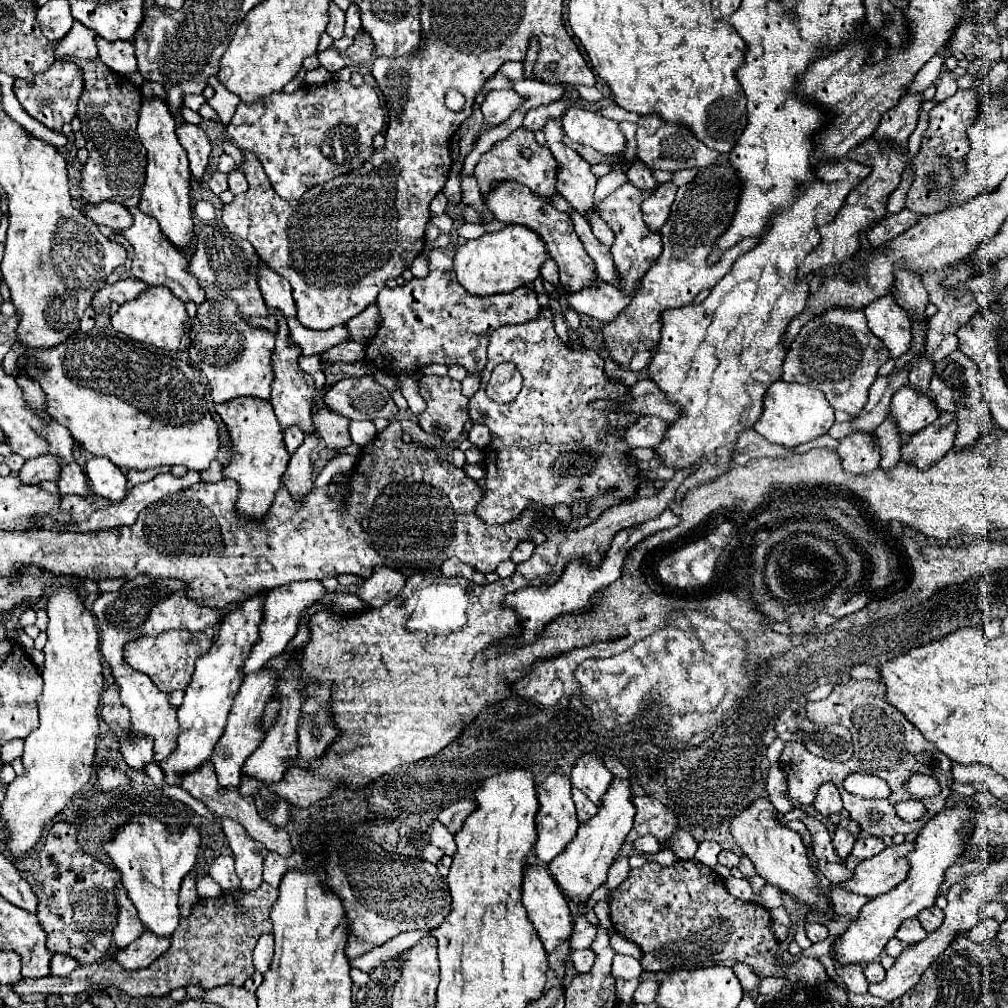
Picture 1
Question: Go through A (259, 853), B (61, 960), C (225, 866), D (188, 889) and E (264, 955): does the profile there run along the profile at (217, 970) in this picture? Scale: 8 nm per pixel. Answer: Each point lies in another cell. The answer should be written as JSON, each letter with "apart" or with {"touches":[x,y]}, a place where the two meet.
{"A":{"touches":[251,889]},"B":{"touches":[65,975]},"C":{"touches":[230,889]},"D":{"touches":[191,910]},"E":{"touches":[254,948]}}

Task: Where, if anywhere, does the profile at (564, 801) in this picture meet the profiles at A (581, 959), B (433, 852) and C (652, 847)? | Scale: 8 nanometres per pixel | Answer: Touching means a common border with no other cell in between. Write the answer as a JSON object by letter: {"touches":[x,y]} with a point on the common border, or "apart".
{"A":"apart","B":"apart","C":"apart"}

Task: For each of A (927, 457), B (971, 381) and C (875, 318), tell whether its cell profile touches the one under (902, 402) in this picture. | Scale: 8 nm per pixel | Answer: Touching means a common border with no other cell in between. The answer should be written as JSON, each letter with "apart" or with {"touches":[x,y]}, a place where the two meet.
{"A":{"touches":[926,425]},"B":{"touches":[934,402]},"C":"apart"}

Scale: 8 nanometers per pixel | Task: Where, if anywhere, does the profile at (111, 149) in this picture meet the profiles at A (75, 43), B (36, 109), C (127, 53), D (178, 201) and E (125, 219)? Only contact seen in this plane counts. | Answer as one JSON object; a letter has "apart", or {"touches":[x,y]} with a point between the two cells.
{"A":{"touches":[78,57]},"B":{"touches":[81,80]},"C":{"touches":[110,68]},"D":{"touches":[144,149]},"E":{"touches":[105,201]}}

